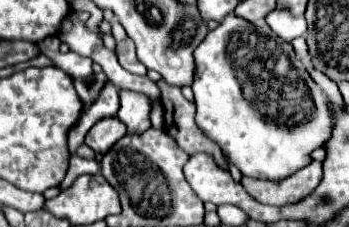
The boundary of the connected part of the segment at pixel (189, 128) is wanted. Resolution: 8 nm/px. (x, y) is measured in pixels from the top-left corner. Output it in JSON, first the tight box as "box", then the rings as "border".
{"box":[157,81,229,171],"border":[[[157,81],[159,89],[161,89],[161,103],[165,109],[165,123],[169,125],[169,135],[177,141],[177,145],[187,153],[187,155],[195,155],[195,153],[207,153],[213,155],[215,163],[229,171],[229,165],[221,153],[221,149],[217,147],[217,143],[209,141],[199,127],[195,125],[195,105],[189,103],[183,95],[179,87],[171,87],[165,81]]]}

